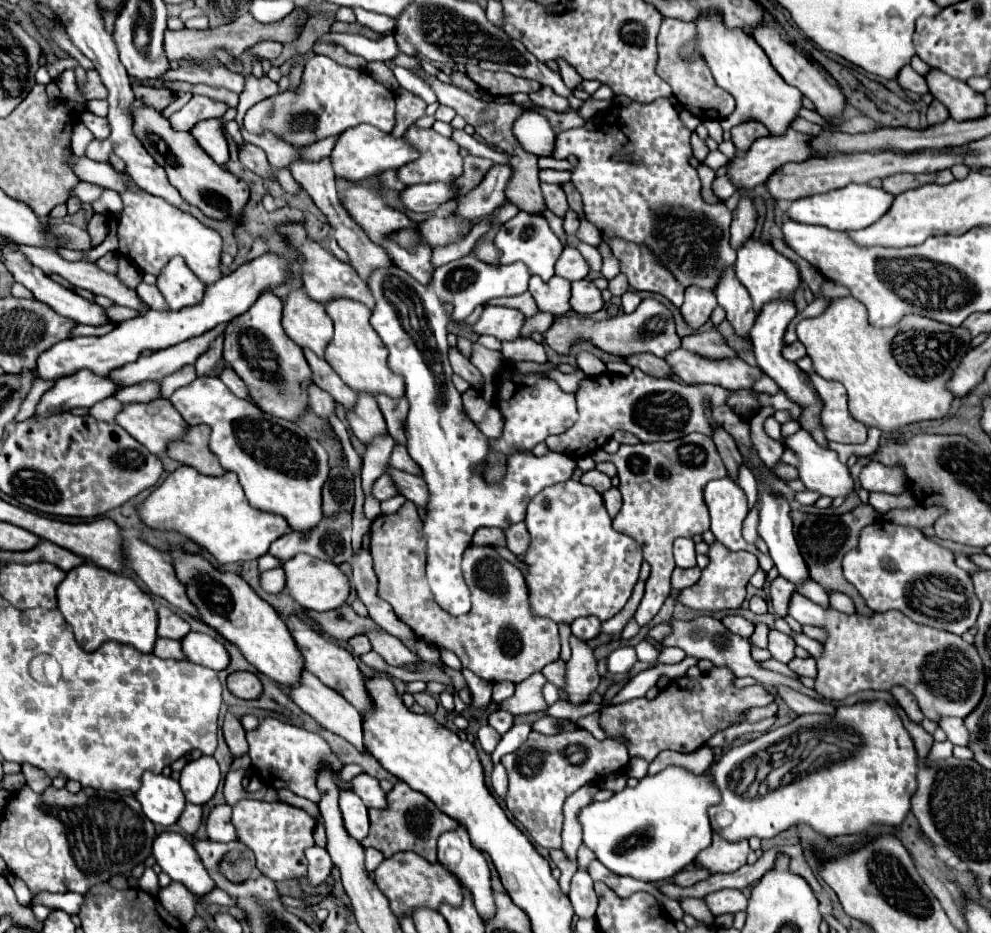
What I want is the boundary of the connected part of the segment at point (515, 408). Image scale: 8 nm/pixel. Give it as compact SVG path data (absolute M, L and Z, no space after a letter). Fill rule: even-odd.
M506 368L494 376L492 386L496 390L496 406L504 418L504 428L500 438L490 438L490 452L510 456L514 452L530 452L538 442L544 442L552 434L566 432L578 418L576 396L564 392L556 380L542 372L524 374L516 368Z

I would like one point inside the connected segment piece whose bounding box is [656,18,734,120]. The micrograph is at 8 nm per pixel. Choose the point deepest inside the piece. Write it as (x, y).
(693, 85)

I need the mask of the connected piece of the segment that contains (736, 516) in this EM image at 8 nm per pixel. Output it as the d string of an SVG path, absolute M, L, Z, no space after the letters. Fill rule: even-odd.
M728 476L720 478L720 480L712 480L712 482L708 482L708 486L704 490L704 500L706 500L708 512L710 512L710 520L712 520L710 530L716 536L716 540L722 542L730 550L745 550L755 554L759 559L760 568L768 573L774 566L771 557L763 554L755 545L748 544L742 538L742 522L748 514L748 502L746 502L746 494L742 492L742 488L736 482L732 482Z

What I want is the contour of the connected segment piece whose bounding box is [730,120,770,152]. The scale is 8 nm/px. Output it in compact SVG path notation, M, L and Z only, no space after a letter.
M742 122L738 126L734 126L732 130L732 142L736 146L738 152L746 152L746 148L750 148L750 144L756 140L756 138L762 138L762 136L768 136L770 132L766 130L764 124L760 122Z

